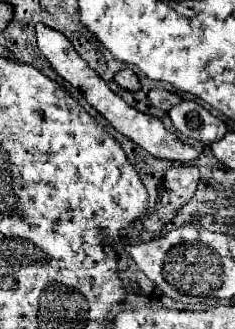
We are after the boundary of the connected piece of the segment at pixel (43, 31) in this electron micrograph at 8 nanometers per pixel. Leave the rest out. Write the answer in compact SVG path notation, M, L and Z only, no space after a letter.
M37 23L35 31L37 31L37 45L39 45L39 51L41 51L43 57L49 61L49 65L53 67L53 71L55 71L59 77L63 77L67 83L71 83L73 87L77 87L77 89L83 93L83 97L87 99L87 103L89 103L95 111L99 111L119 133L123 133L123 135L125 135L127 139L131 139L135 145L139 145L141 149L145 149L147 153L151 153L153 157L159 157L159 159L177 161L177 163L191 163L191 161L197 159L197 155L199 155L197 149L191 147L191 145L181 143L171 131L167 131L167 129L163 127L163 123L161 123L157 117L147 115L147 113L141 113L141 111L129 107L119 95L115 95L115 93L107 87L107 83L77 55L77 51L73 49L73 45L69 43L69 39L67 39L63 33L59 33L59 31L55 31L55 29L43 25L43 23Z

